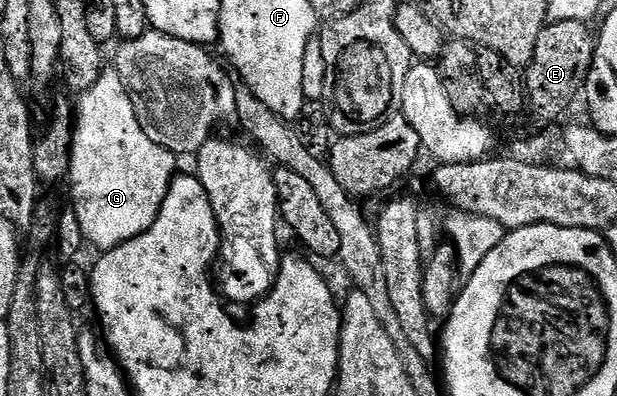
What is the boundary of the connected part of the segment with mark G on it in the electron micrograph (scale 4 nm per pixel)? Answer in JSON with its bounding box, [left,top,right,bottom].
[67,69,179,253]

